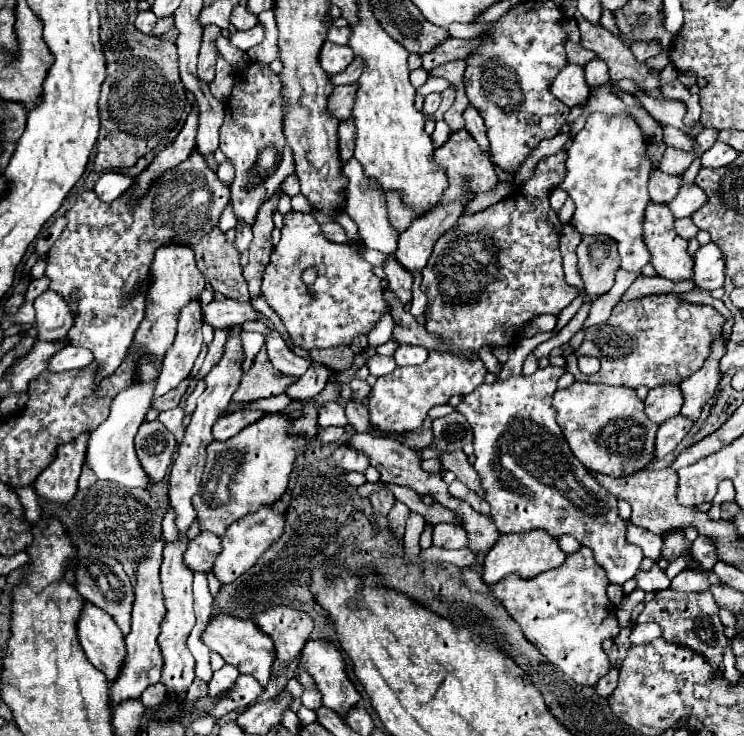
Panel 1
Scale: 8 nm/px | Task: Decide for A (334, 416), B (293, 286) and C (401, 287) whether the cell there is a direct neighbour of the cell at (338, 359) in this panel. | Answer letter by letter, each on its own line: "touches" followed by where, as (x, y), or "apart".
A: apart
B: touches (329, 347)
C: apart

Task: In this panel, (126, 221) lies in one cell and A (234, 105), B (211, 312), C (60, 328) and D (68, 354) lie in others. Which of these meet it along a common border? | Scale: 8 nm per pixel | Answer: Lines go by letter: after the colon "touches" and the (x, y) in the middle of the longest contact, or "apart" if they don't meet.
A: touches (229, 194)
B: apart
C: touches (60, 295)
D: touches (85, 348)

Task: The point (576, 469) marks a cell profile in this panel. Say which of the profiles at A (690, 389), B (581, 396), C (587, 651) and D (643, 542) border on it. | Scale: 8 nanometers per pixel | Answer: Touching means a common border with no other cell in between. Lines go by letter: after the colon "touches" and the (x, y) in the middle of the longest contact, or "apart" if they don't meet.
A: apart
B: touches (564, 436)
C: touches (597, 563)
D: touches (632, 542)

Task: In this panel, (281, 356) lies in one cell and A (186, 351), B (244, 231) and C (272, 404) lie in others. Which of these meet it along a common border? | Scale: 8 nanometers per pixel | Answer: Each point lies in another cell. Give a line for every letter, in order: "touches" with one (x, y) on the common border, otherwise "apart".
A: apart
B: apart
C: apart

